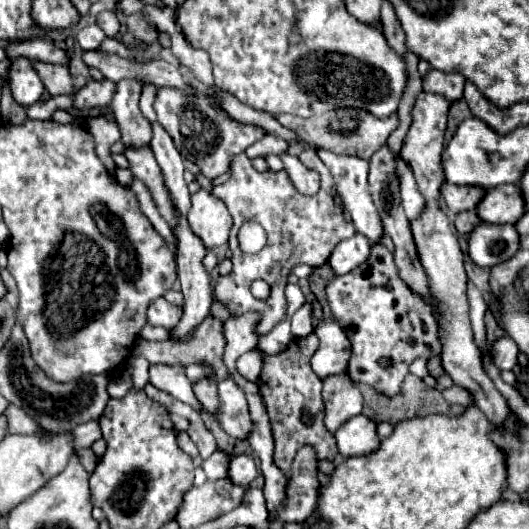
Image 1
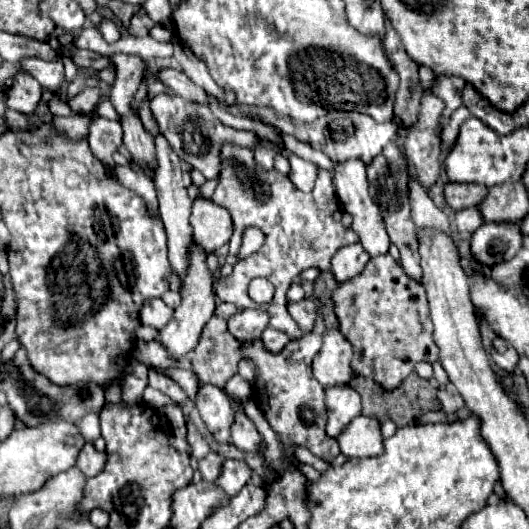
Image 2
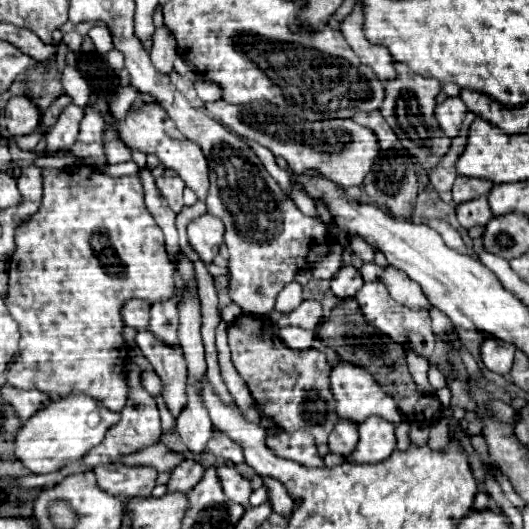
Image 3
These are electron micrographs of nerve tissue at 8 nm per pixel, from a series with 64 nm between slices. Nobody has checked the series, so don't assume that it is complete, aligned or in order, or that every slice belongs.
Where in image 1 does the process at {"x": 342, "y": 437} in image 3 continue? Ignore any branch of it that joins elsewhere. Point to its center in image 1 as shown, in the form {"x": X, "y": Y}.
{"x": 343, "y": 401}

